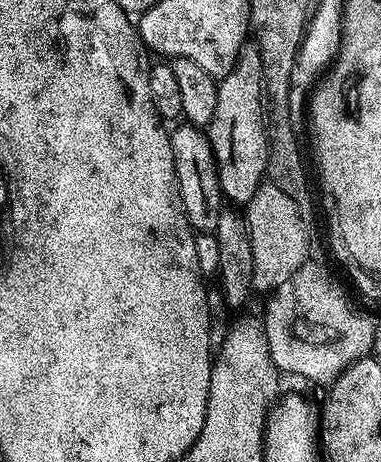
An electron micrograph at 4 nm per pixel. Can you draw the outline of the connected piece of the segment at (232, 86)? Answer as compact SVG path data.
M244 43L235 64L218 81L217 110L209 125L211 149L224 201L246 206L267 175L267 124L263 90L263 67L259 46Z

